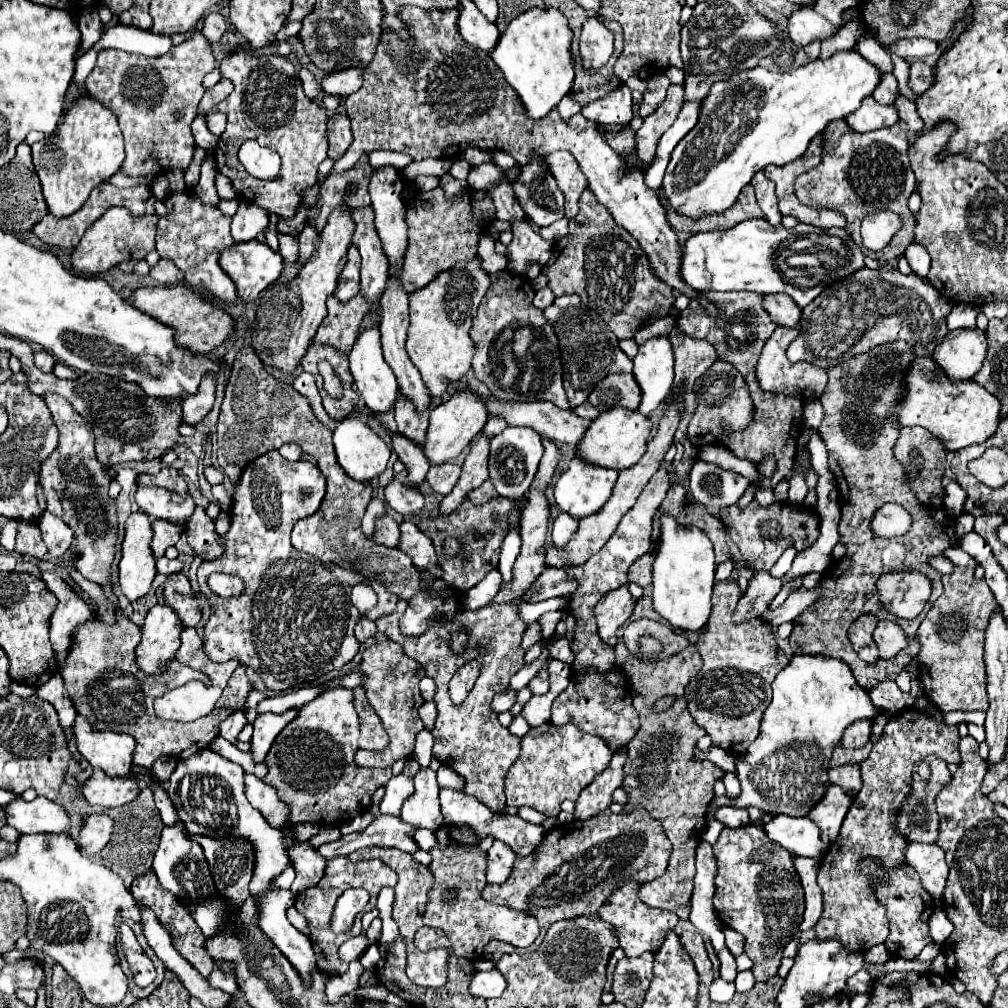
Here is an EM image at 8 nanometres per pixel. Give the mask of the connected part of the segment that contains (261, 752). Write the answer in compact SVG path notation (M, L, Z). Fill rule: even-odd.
M288 710L284 714L260 714L254 722L254 734L250 740L250 754L254 762L264 762L274 738L296 718L298 710Z

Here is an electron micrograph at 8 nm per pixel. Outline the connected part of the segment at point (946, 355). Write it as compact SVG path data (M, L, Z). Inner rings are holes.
M978 328L974 330L954 330L938 344L932 360L946 372L954 382L972 380L986 358L986 334Z

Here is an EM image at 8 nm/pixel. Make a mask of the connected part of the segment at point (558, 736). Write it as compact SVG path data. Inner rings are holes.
M542 724L530 728L520 742L520 756L504 780L508 806L530 806L542 814L556 816L564 800L576 800L580 792L604 772L612 754L610 748L596 736L574 728L574 724L554 726Z

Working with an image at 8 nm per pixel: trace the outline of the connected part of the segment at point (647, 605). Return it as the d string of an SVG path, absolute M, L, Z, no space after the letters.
M642 597L637 600L634 612L632 616L625 622L625 624L620 628L619 636L622 635L624 628L633 620L639 619L653 619L655 621L662 622L661 616L654 610L651 597Z

